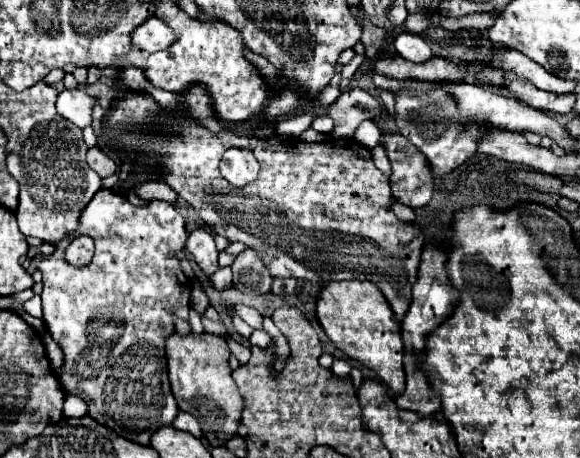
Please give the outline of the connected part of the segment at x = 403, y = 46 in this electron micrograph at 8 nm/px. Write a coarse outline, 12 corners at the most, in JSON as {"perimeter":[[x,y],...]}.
{"perimeter":[[402,31],[394,47],[404,59],[422,63],[434,55],[428,43]]}

